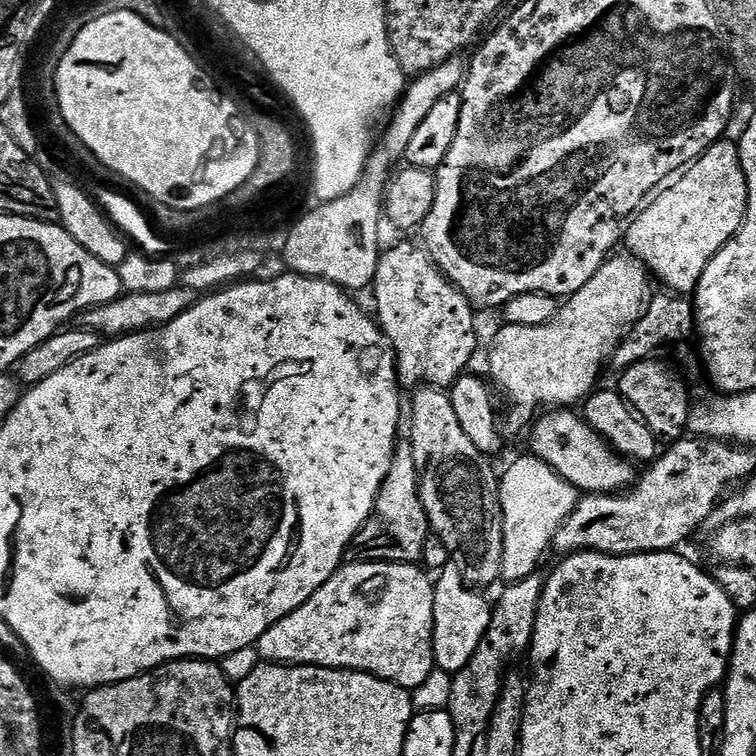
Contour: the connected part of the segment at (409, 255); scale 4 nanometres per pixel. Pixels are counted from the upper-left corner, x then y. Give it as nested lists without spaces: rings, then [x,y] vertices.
[[[419,243],[416,244],[396,244],[393,248],[385,247],[380,253],[380,261],[378,262],[378,270],[376,277],[372,279],[370,285],[370,292],[376,295],[376,312],[374,311],[375,319],[380,325],[380,330],[384,334],[385,340],[388,342],[388,347],[392,349],[396,357],[396,374],[405,389],[412,390],[417,386],[431,386],[433,388],[447,389],[452,385],[458,377],[465,371],[464,368],[472,360],[472,355],[475,354],[476,348],[478,349],[478,341],[475,336],[473,326],[473,313],[474,309],[469,304],[468,299],[445,278],[443,272],[437,268],[434,261],[430,259],[427,252]]]

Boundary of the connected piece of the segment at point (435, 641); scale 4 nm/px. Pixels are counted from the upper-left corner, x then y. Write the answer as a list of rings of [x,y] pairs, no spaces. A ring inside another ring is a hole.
[[[451,562],[435,577],[432,645],[439,671],[448,672],[447,674],[460,672],[478,648],[478,642],[482,640],[482,634],[492,616],[493,605],[487,604],[476,592],[479,591],[464,581],[464,573]]]

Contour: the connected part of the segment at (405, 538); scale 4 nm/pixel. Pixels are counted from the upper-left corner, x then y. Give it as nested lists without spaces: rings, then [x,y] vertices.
[[[397,455],[376,496],[372,516],[356,535],[354,548],[364,555],[361,557],[365,561],[402,564],[415,561],[423,553],[424,542],[429,535],[428,520],[424,517],[424,507],[420,504],[416,467],[411,455]]]

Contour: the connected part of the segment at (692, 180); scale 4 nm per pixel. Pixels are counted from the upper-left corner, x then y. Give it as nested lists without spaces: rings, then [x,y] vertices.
[[[721,138],[709,146],[667,187],[657,191],[631,217],[632,225],[629,228],[627,225],[627,251],[669,289],[695,289],[706,266],[718,250],[735,237],[744,221],[748,209],[748,187],[740,165],[737,141],[728,139]]]

